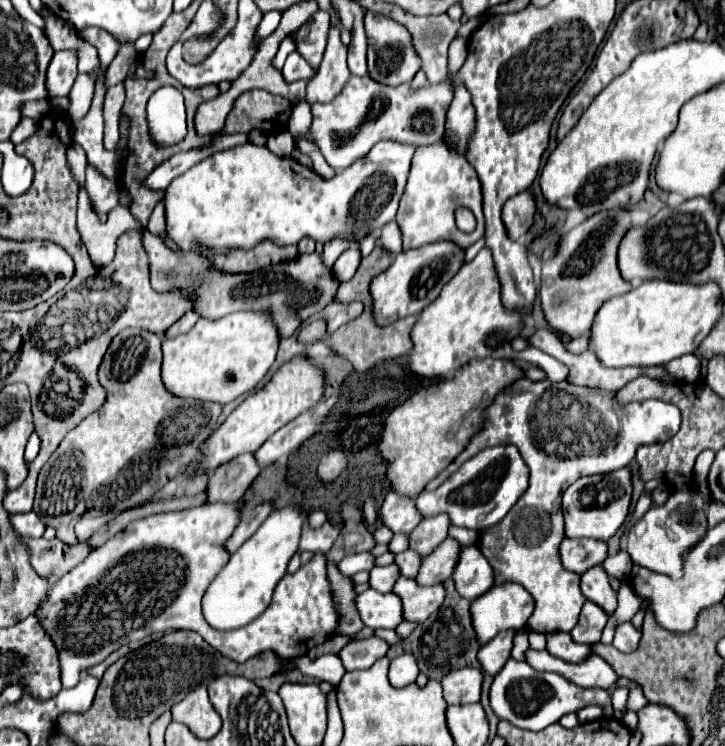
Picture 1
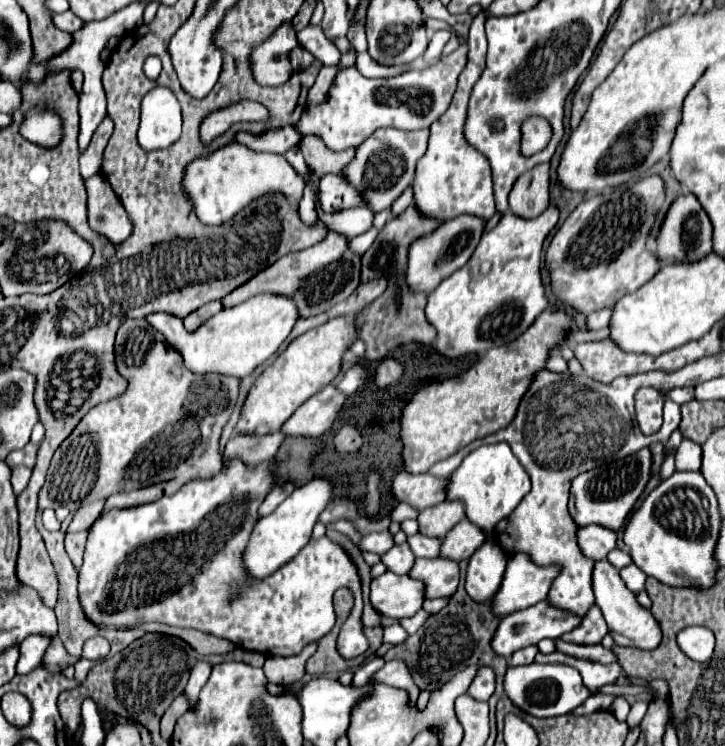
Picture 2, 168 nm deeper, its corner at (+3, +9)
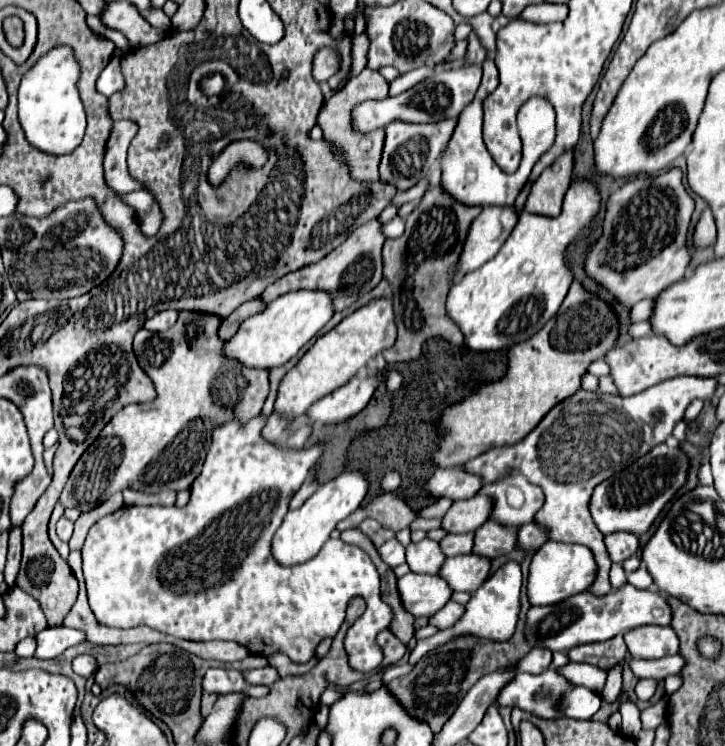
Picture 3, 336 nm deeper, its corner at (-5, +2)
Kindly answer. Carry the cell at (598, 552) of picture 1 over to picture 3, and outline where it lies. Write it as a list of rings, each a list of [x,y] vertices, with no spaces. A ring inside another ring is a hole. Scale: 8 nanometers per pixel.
[[[612,532],[604,536],[604,544],[612,562],[620,564],[638,550],[638,536],[630,532]]]

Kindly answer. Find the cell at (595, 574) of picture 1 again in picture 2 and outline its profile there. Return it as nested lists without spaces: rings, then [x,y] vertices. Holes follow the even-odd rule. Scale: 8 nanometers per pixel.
[[[606,559],[596,561],[594,565],[594,595],[596,595],[596,605],[602,609],[604,619],[608,623],[610,635],[614,637],[614,643],[618,647],[636,647],[636,649],[656,649],[662,639],[660,625],[656,623],[654,615],[640,607],[634,593],[628,591],[624,581],[618,575],[618,569],[610,565]]]

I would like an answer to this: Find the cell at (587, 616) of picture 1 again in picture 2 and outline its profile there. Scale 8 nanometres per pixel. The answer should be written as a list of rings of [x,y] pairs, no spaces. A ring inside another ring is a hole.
[[[594,605],[584,615],[582,625],[578,629],[574,629],[572,633],[562,635],[562,639],[568,643],[578,643],[578,645],[596,645],[604,639],[606,633],[608,633],[608,627],[606,627],[606,621],[602,617],[602,611],[600,611],[600,607]]]

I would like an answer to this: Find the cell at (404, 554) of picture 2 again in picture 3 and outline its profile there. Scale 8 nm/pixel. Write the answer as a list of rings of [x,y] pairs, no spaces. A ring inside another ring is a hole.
[[[424,538],[418,544],[406,546],[406,562],[412,572],[418,574],[436,574],[442,566],[446,556],[442,554],[438,542]]]

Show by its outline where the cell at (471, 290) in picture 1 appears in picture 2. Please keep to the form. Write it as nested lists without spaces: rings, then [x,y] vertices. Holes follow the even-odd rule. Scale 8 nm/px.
[[[550,205],[536,219],[524,219],[508,211],[494,229],[482,235],[472,259],[428,295],[426,317],[438,329],[434,345],[438,353],[446,357],[482,353],[514,341],[534,323],[548,307],[540,275],[540,251],[558,217],[560,209],[556,205]],[[484,319],[488,319],[486,333],[480,329]]]

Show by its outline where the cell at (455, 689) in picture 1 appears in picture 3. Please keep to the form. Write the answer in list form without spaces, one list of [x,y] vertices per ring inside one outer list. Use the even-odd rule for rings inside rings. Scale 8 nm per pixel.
[[[550,666],[544,674],[516,674],[498,694],[496,706],[518,706],[528,712],[536,712],[540,718],[558,718],[554,712],[556,702],[570,690],[570,682],[556,674]]]

